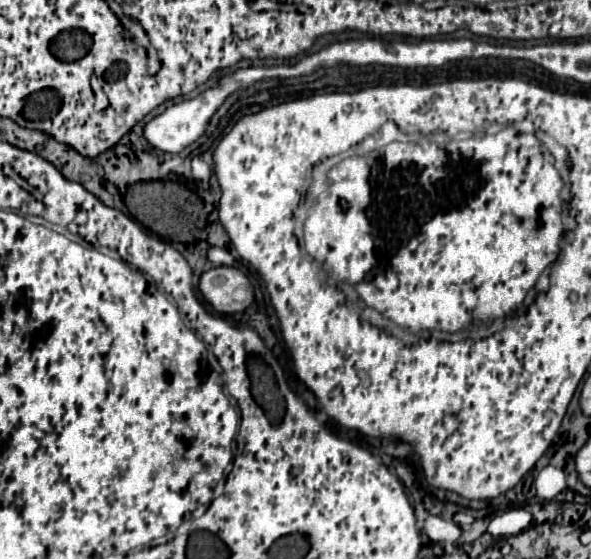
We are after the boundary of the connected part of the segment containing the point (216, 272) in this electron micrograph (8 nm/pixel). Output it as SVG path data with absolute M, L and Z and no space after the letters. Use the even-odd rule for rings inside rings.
M235 267L209 269L201 275L199 291L219 313L245 311L255 299L251 281Z

